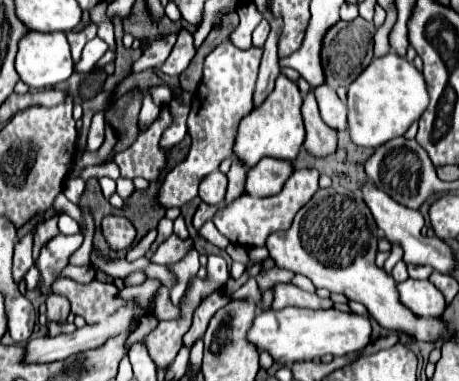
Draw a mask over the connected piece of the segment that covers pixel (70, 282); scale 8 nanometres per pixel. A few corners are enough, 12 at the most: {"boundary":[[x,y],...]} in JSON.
{"boundary":[[59,277],[53,293],[65,295],[89,325],[127,303],[115,283],[79,283]]}

